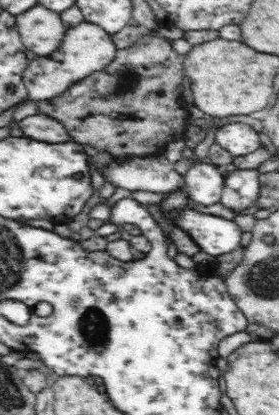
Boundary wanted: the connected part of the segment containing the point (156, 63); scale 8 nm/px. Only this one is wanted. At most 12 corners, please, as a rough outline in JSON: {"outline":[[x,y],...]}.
{"outline":[[158,33],[37,103],[109,160],[185,136],[183,60]]}

